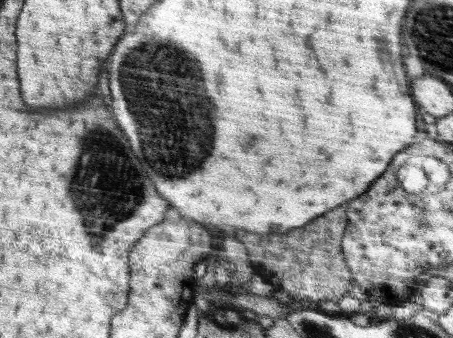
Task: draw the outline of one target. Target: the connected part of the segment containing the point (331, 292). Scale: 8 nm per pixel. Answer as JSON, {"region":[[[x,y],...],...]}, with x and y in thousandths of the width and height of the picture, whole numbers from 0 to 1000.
{"region":[[[759,601],[726,633],[713,633],[713,645],[704,645],[704,657],[687,657],[678,680],[642,680],[642,692],[616,698],[572,698],[523,680],[517,701],[541,725],[558,799],[607,852],[636,861],[649,899],[664,885],[744,896],[757,876],[770,873],[775,852],[770,790],[759,772],[759,751],[753,751],[753,704],[768,660],[764,615]]]}

